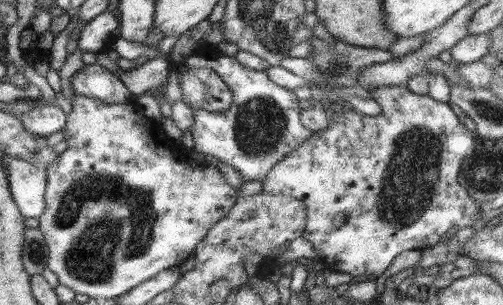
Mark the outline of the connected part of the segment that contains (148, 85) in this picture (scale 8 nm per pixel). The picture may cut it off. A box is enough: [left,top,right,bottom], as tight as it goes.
[121,54,172,97]

